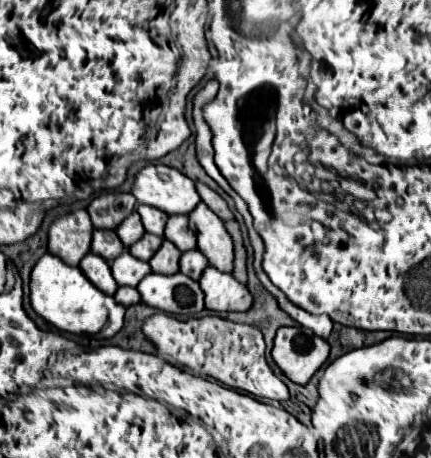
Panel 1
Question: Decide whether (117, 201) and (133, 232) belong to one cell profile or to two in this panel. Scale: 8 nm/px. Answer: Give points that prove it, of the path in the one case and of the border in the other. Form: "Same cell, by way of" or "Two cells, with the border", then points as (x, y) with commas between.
Two cells, with the border (115, 231), (115, 228), (117, 228), (117, 226), (119, 226), (119, 224), (125, 218), (127, 218), (127, 216), (129, 216), (131, 212), (136, 211)

